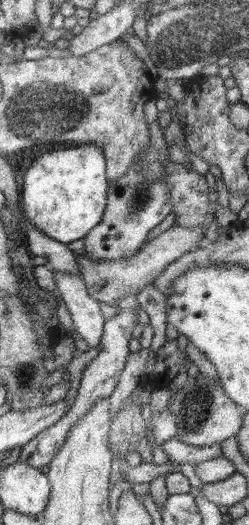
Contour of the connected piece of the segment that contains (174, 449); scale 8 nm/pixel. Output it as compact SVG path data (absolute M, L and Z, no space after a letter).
M176 437L169 439L167 442L161 443L159 446L161 451L167 455L166 459L176 464L189 463L195 465L204 460L223 456L219 443L199 448L194 445L184 443Z

